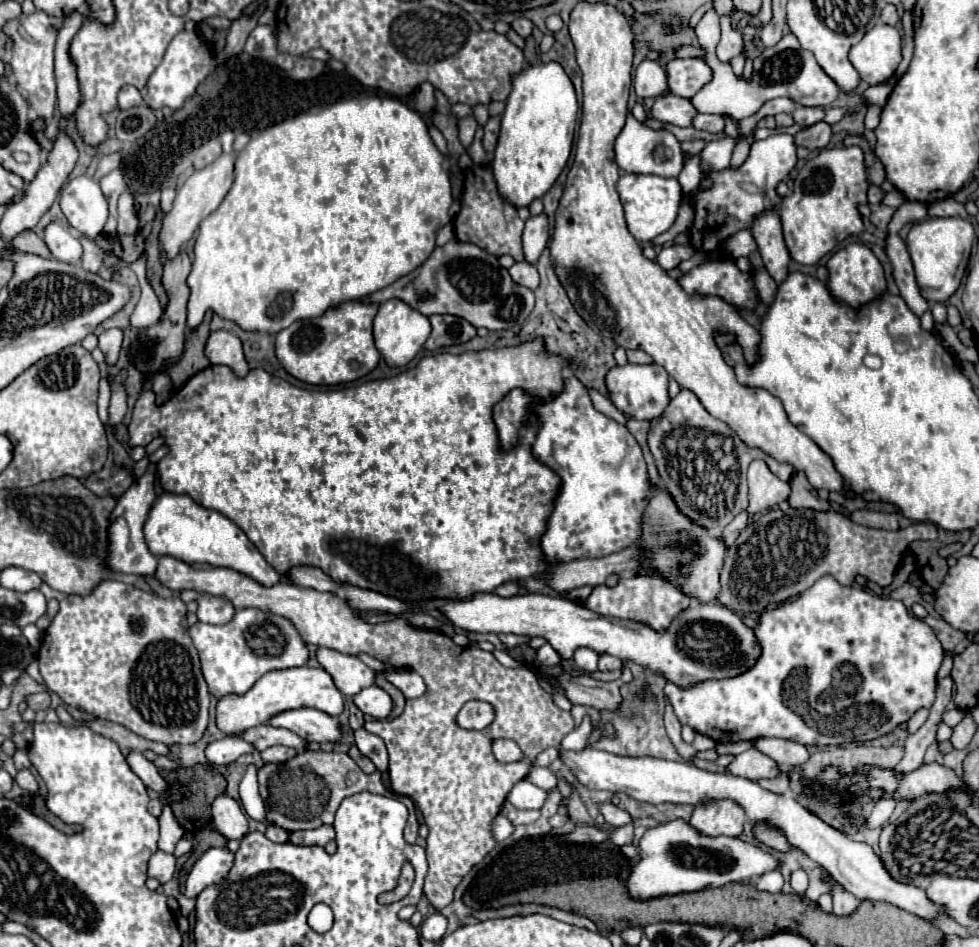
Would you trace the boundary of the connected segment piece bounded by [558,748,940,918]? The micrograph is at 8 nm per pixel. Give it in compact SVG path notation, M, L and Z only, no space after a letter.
M584 748L580 752L576 750L558 750L558 752L562 764L576 776L576 780L582 786L590 790L610 790L614 794L624 792L630 798L648 804L662 804L662 802L696 804L706 798L732 798L746 810L746 816L752 822L770 822L772 826L780 828L790 840L790 844L794 844L804 854L808 854L814 862L824 866L858 900L888 902L920 918L930 918L934 912L940 912L940 906L930 902L924 890L892 880L892 876L884 870L882 860L868 844L854 842L846 834L824 824L818 816L810 814L792 796L778 796L760 788L752 780L738 778L732 774L722 774L722 772L706 772L684 762L668 762L656 758L628 758L628 756L622 758L596 748Z

